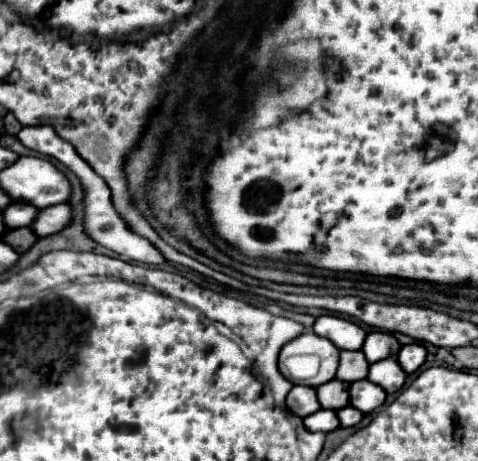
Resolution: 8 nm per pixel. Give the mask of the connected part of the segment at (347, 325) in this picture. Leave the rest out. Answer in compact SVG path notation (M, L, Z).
M332 315L318 317L314 323L314 333L330 339L338 349L348 349L348 351L358 351L366 337L366 331L356 323Z

